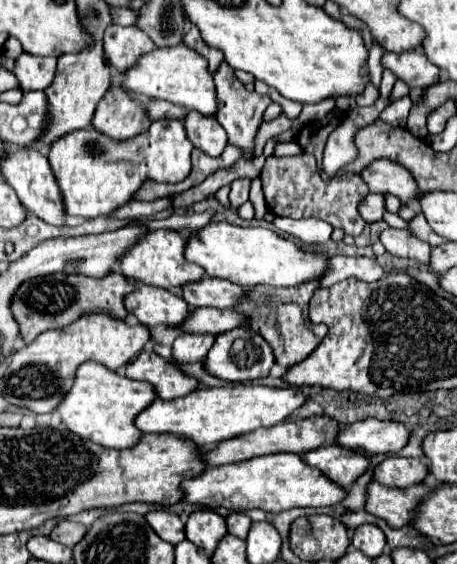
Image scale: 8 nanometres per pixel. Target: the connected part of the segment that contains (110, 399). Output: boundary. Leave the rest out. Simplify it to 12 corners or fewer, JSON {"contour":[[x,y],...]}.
{"contour":[[80,365],[56,411],[72,433],[128,449],[152,385]]}

